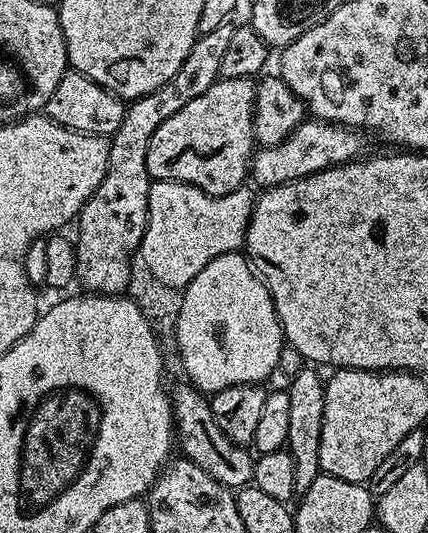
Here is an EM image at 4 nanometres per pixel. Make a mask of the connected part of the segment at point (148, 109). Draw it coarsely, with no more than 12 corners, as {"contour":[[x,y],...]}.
{"contour":[[233,24],[131,100],[75,236],[78,283],[124,295],[148,220],[158,125],[220,78]]}

